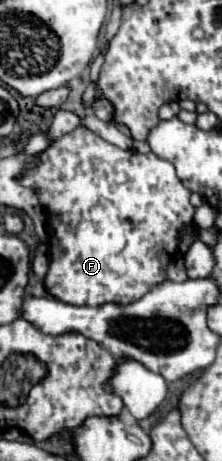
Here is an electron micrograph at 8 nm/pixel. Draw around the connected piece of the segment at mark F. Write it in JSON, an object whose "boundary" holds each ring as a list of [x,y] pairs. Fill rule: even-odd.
{"boundary":[[[76,127],[72,133],[54,141],[42,153],[42,165],[26,171],[20,183],[38,189],[46,209],[46,223],[50,227],[48,251],[52,255],[46,289],[56,299],[70,305],[128,305],[138,301],[166,279],[164,269],[180,243],[178,229],[192,223],[194,217],[190,191],[180,183],[170,161],[154,153],[142,155],[138,151],[124,151],[86,127]]]}

